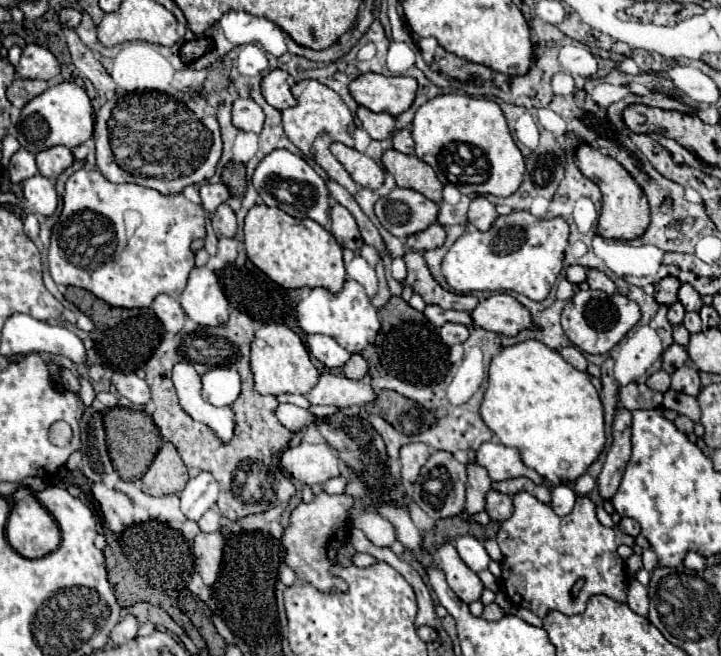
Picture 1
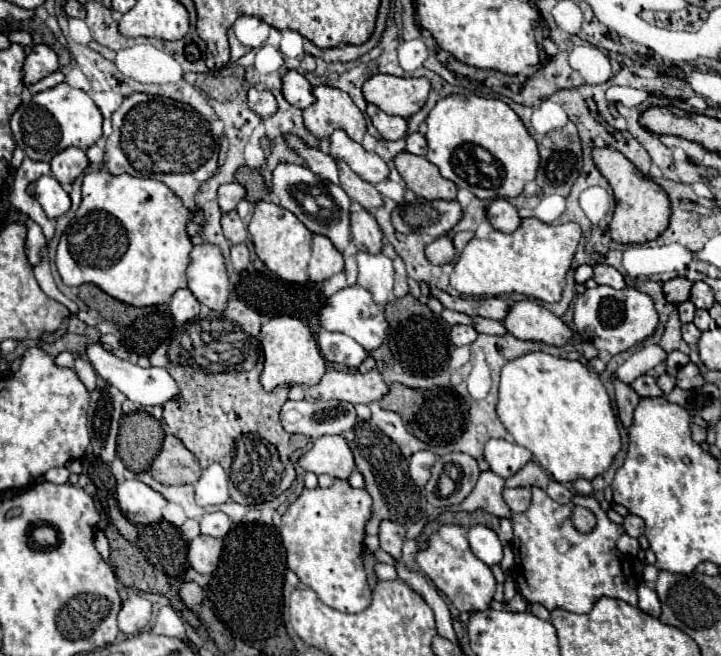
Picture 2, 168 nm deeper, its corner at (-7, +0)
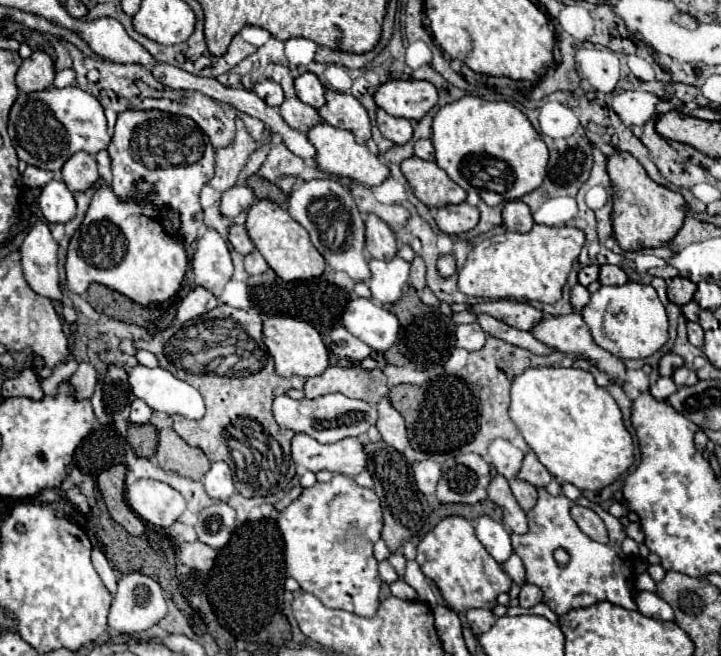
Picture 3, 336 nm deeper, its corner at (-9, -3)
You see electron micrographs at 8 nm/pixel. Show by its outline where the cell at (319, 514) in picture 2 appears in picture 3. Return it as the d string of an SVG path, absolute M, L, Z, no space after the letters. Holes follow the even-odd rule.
M335 474L331 482L317 482L311 488L305 488L297 500L293 500L279 514L279 530L285 540L285 568L291 578L299 582L299 586L315 594L327 608L347 610L351 614L371 618L379 608L379 588L381 578L377 572L377 560L373 558L373 544L381 536L383 518L379 498L371 488L359 486L353 478Z

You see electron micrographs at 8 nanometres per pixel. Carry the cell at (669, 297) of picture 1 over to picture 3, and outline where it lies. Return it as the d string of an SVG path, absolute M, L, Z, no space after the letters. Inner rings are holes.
M677 276L677 278L673 278L673 280L669 282L669 286L667 286L667 298L669 298L673 304L683 306L683 304L687 304L687 302L693 300L695 288L697 288L697 286L695 286L691 280L687 280L687 278L683 278L683 276Z

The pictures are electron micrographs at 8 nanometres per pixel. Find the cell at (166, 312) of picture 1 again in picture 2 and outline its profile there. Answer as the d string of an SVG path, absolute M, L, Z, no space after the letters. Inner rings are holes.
M188 288L177 289L173 293L173 299L171 299L169 307L171 307L174 320L179 323L195 320L199 311L201 311L201 303L197 301L197 297Z

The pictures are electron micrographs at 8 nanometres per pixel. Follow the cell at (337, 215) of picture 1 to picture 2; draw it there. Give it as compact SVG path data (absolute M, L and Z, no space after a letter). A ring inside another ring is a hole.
M357 209L351 213L351 235L353 235L353 245L359 251L373 253L373 255L381 253L383 231L369 211Z

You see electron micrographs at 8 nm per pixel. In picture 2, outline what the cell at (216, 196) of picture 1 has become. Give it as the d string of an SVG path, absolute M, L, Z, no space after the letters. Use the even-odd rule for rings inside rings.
M237 181L233 183L227 183L227 185L221 185L219 187L219 207L223 213L227 211L233 211L235 205L245 197L245 187Z

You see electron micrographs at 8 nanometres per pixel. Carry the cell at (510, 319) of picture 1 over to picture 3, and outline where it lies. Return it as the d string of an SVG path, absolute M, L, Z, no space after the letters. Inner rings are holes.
M573 312L573 314L567 314L567 316L543 316L543 320L539 320L539 324L535 324L535 328L531 328L531 334L539 342L547 344L549 348L555 348L555 350L565 352L565 354L573 354L575 358L585 358L593 366L597 366L603 372L607 372L615 384L619 384L619 386L625 384L625 380L627 380L625 372L627 370L625 370L623 362L619 358L615 358L611 352L607 352L605 348L601 348L601 346L595 344L595 340L591 338L591 332L587 328L587 324L581 318L581 314Z

